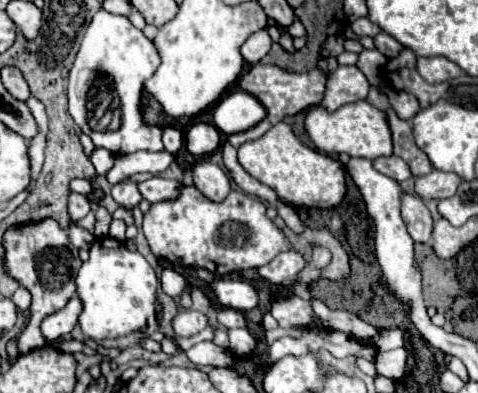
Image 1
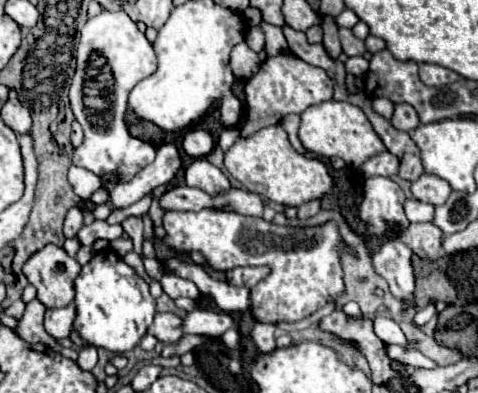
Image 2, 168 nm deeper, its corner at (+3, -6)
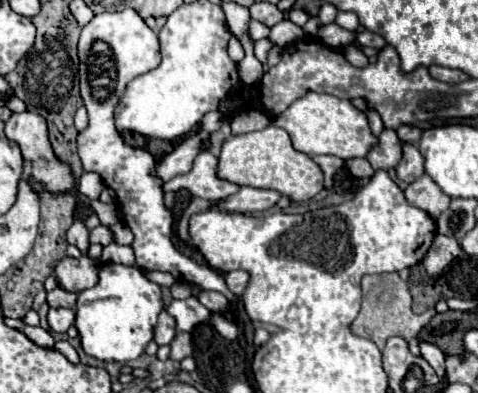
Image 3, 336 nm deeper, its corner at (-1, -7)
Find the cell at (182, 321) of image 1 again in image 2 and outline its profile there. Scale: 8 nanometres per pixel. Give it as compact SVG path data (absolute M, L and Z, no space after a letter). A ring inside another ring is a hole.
M155 314L155 320L153 320L149 332L165 344L175 344L185 334L181 330L181 318L177 314Z

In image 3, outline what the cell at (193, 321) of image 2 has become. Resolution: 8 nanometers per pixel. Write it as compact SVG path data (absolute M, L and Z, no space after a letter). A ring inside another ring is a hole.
M187 297L183 301L173 299L169 303L167 311L171 317L175 317L177 331L191 331L195 325L211 319L211 311L207 307L203 307L197 297Z

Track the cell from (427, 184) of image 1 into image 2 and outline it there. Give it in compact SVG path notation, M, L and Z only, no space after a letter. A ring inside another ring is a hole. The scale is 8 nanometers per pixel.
M423 174L421 178L417 178L413 184L411 184L411 194L421 200L421 202L427 202L427 204L443 204L449 194L451 194L451 186L437 178L437 176L431 176L431 174Z

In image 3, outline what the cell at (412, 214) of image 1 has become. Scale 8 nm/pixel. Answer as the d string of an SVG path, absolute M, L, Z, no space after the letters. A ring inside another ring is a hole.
M437 235L423 259L423 267L431 277L437 277L453 259L459 257L459 253L461 253L461 245L457 243L457 239Z

